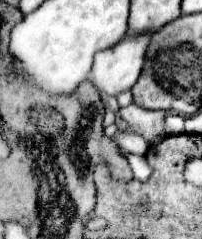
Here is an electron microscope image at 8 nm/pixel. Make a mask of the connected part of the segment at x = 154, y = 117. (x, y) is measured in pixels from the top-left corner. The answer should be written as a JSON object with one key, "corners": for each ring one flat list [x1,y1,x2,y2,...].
{"corners":[[127,106,127,108,119,108,117,116,121,116,133,130,133,134,143,136,149,144,151,142,161,142,159,138,163,136,161,126,164,126,166,111,163,110,143,110,141,106]]}

